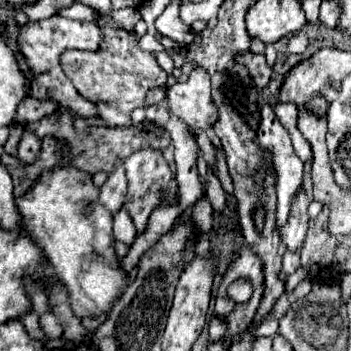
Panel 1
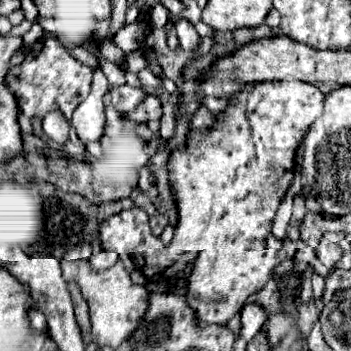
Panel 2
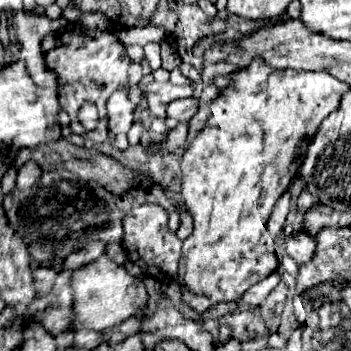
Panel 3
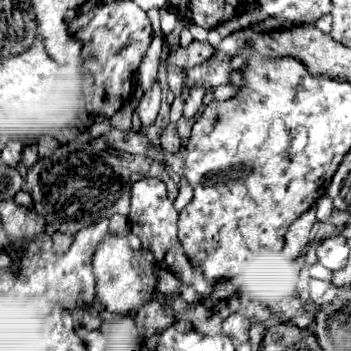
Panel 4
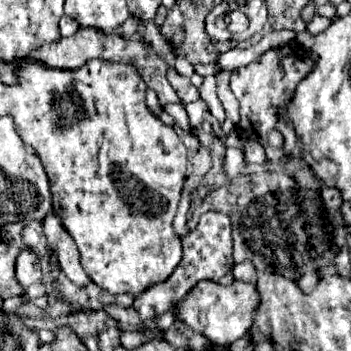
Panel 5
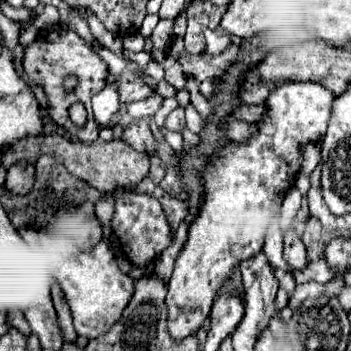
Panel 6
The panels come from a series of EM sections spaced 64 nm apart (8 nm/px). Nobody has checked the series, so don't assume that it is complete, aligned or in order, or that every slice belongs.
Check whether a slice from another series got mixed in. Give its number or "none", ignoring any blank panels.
none

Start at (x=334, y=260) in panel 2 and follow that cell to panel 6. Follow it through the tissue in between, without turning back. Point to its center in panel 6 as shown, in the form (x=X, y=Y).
(x=295, y=251)

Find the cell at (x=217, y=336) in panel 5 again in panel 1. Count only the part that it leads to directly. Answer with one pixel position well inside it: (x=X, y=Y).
(x=62, y=212)

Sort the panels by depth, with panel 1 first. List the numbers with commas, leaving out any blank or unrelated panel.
1, 6, 2, 3, 4, 5

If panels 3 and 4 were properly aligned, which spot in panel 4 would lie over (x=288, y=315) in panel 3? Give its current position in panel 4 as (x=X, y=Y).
(x=298, y=293)

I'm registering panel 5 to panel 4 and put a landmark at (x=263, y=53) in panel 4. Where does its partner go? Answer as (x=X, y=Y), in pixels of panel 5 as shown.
(x=121, y=70)

